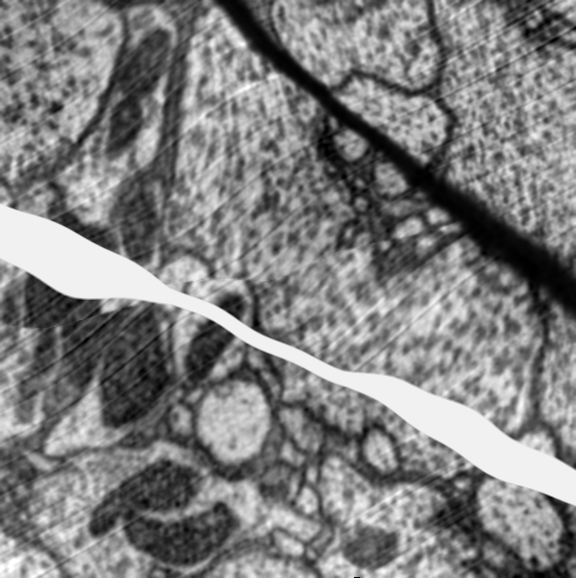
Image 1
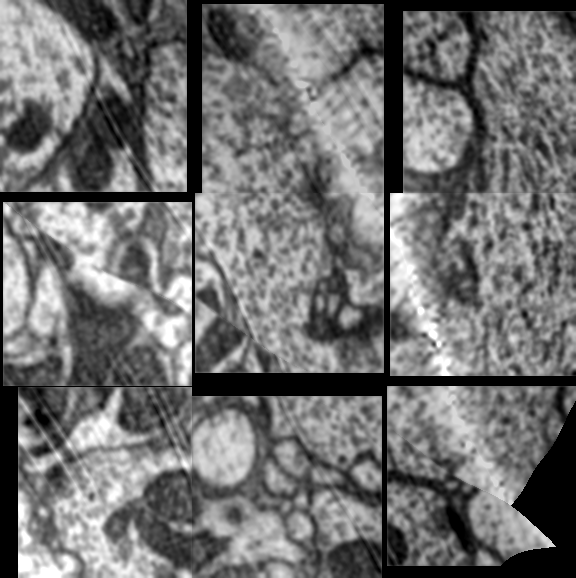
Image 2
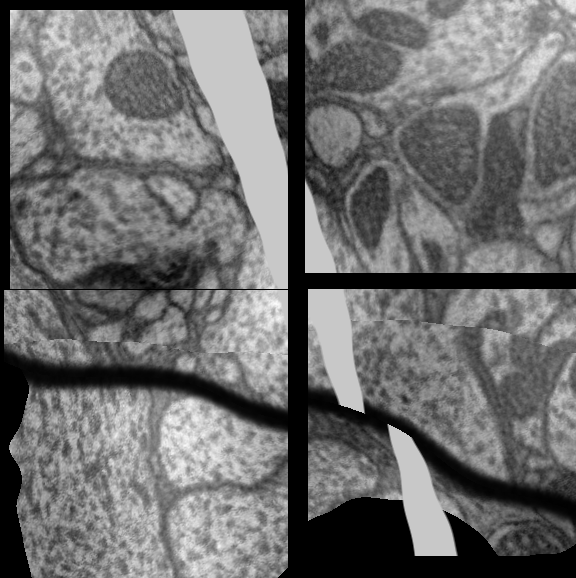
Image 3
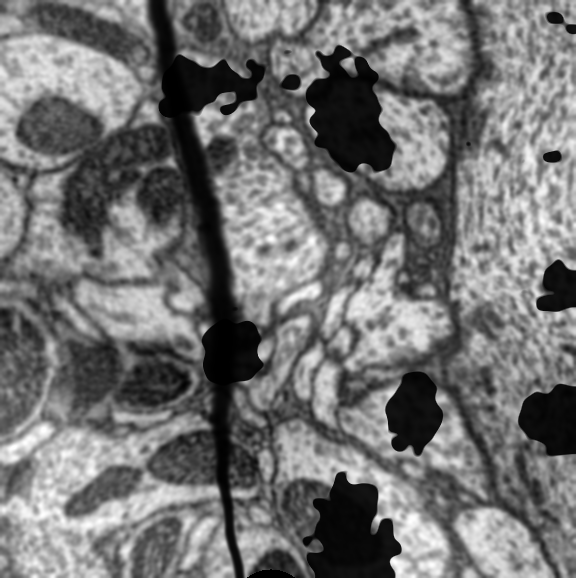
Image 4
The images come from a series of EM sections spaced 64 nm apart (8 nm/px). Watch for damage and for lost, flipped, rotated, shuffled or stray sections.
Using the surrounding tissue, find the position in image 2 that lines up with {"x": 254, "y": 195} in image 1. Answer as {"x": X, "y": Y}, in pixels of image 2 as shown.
{"x": 249, "y": 227}

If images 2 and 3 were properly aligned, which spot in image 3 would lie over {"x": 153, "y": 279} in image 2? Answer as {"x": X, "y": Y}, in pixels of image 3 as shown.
{"x": 422, "y": 266}

